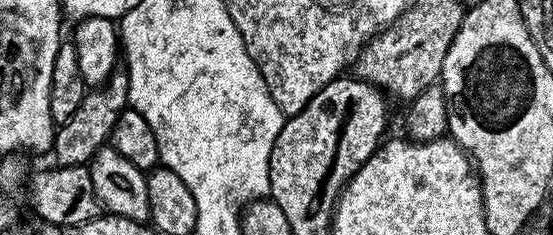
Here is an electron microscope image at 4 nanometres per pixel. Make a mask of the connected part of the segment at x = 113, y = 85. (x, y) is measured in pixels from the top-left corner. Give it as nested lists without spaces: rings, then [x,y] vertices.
[[[116,67],[111,76],[97,88],[87,91],[85,98],[81,98],[81,106],[77,106],[73,118],[69,122],[58,125],[55,129],[55,143],[53,145],[54,163],[62,166],[90,165],[91,160],[110,141],[113,126],[117,118],[129,107],[129,78],[126,67]]]

